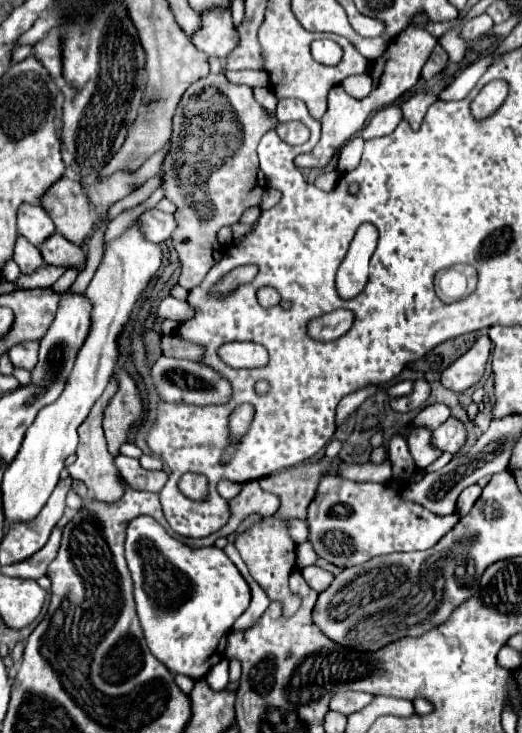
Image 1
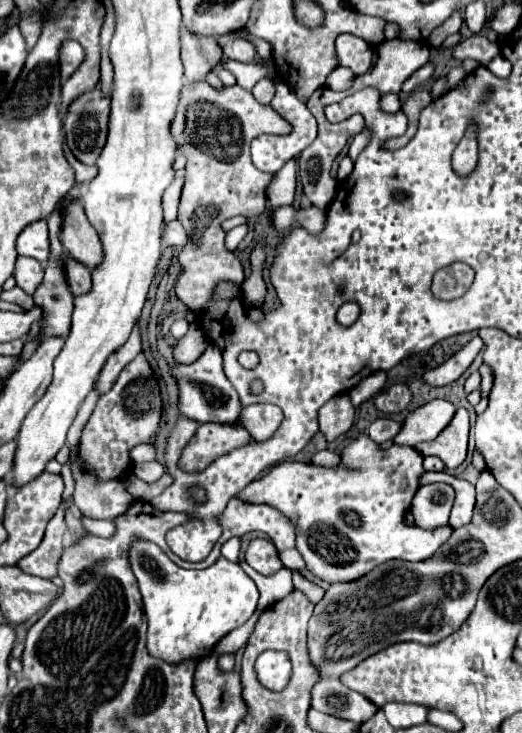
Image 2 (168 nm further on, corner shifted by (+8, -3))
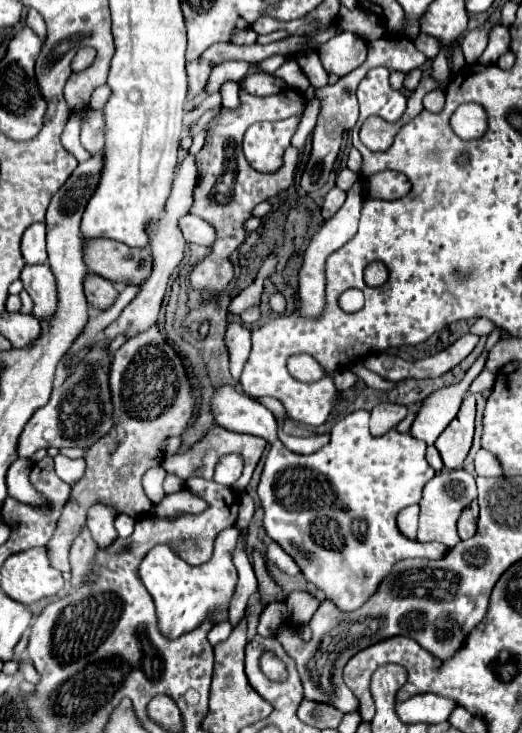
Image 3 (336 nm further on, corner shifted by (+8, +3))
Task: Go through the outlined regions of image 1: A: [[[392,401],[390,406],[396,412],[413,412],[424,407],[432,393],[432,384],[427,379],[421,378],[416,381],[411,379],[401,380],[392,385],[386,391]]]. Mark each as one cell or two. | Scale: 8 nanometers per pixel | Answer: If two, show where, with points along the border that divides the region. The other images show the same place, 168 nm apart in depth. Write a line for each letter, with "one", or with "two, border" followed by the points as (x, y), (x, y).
A: two, border (415, 381), (410, 393), (392, 399)

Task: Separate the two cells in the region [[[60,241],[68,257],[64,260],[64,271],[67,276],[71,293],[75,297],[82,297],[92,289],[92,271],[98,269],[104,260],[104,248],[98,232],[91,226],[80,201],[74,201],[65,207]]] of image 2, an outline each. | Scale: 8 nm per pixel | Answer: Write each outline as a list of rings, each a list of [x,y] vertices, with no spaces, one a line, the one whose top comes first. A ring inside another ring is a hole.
[[[80,201],[65,207],[60,241],[68,257],[89,270],[98,269],[104,260],[104,248],[98,232],[91,226]]]
[[[66,257],[64,260],[64,271],[67,276],[71,293],[75,297],[82,297],[92,289],[92,271],[80,264],[74,258]]]

